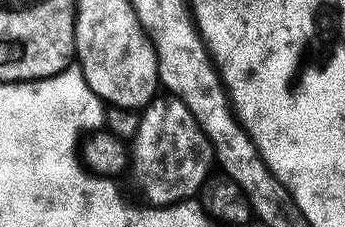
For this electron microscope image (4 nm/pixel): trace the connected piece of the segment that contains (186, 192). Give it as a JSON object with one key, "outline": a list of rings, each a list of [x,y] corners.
{"outline":[[[174,96],[152,98],[150,106],[142,111],[137,136],[130,143],[129,152],[133,157],[133,170],[135,166],[135,174],[143,185],[144,196],[147,197],[144,199],[153,206],[173,206],[176,202],[194,199],[208,185],[207,177],[211,174],[211,166],[213,170],[216,165],[211,141],[197,124],[193,112],[189,112],[189,108],[185,108],[185,104]]]}

